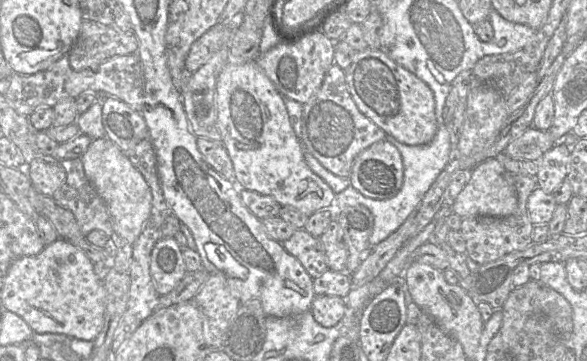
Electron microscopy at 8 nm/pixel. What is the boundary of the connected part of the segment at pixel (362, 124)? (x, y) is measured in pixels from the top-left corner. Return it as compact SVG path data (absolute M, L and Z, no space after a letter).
M334 63L318 92L303 104L303 149L334 175L349 178L355 158L372 144L384 140L385 136L380 127L360 112L348 89L344 70Z

